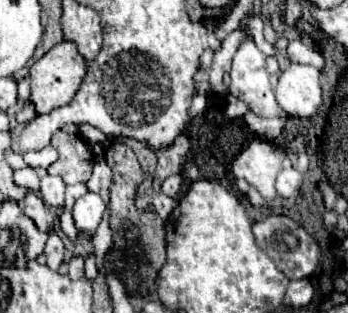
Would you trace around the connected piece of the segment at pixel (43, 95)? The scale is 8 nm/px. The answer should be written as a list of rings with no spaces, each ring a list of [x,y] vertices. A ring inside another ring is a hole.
[[[62,41],[56,47],[52,47],[42,59],[38,59],[30,67],[30,85],[32,85],[30,101],[34,103],[36,111],[38,113],[50,113],[58,107],[68,105],[74,99],[74,95],[78,93],[78,89],[84,81],[84,75],[86,75],[86,61],[78,53],[76,43]]]

